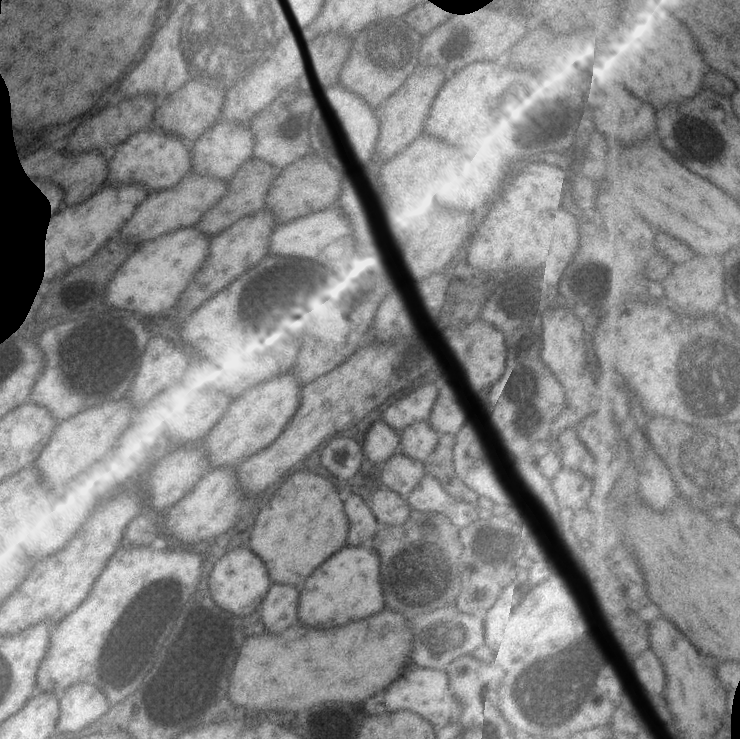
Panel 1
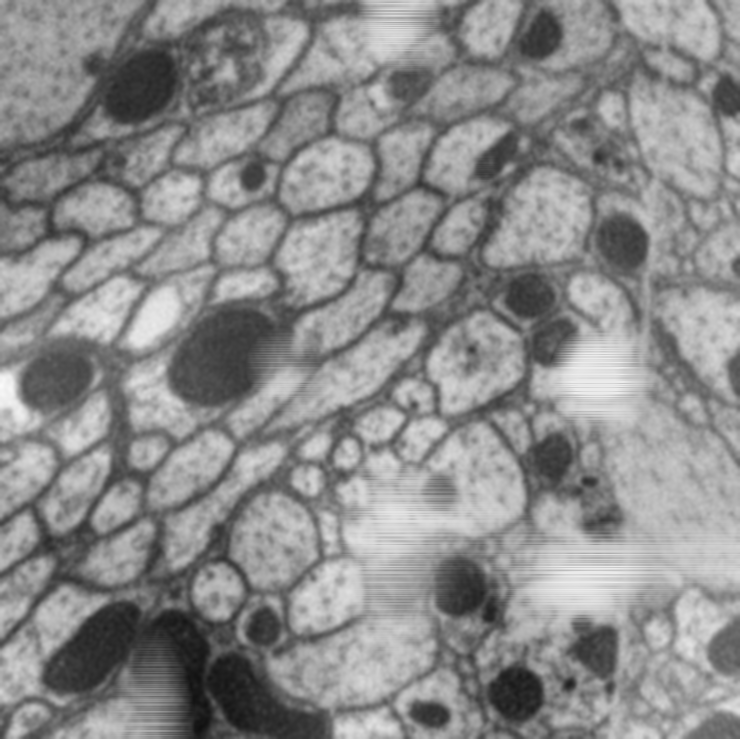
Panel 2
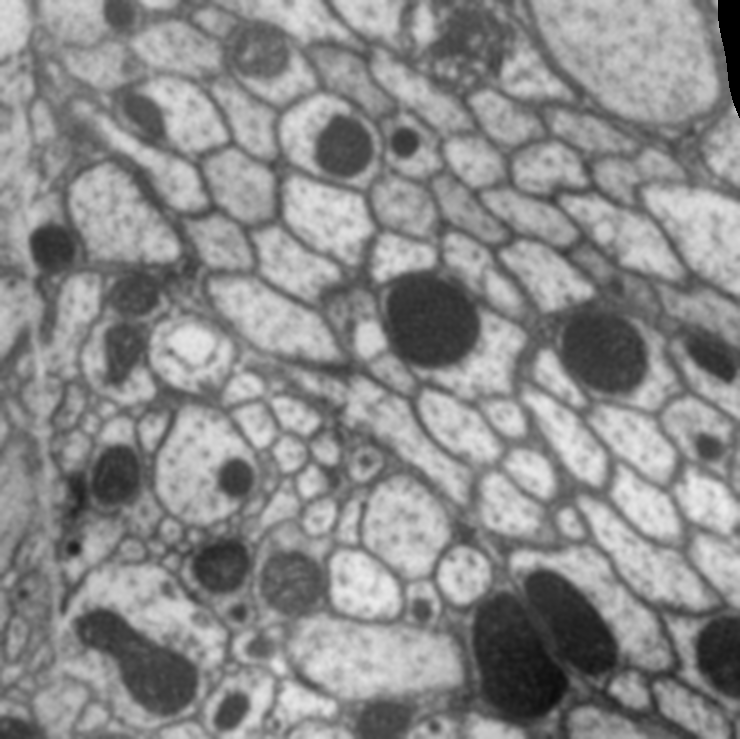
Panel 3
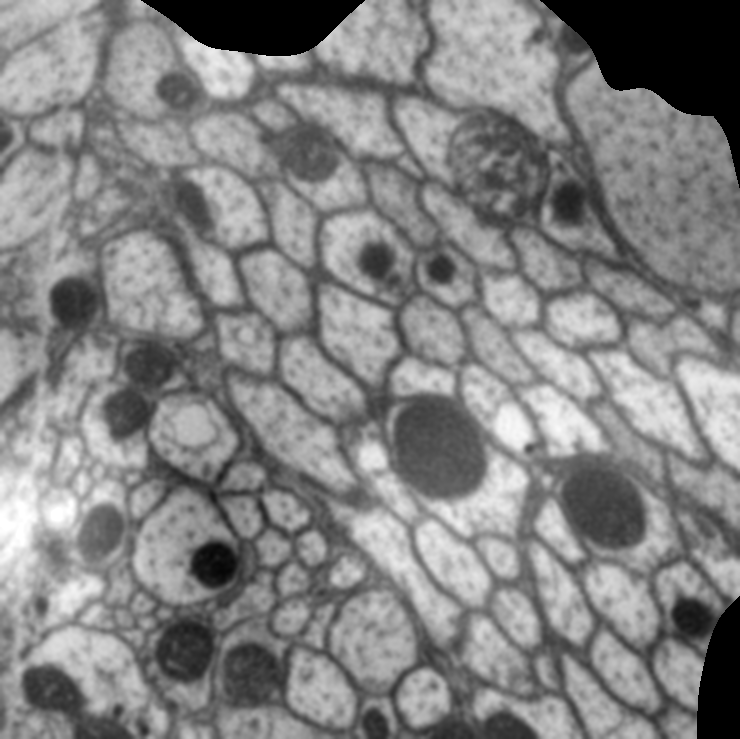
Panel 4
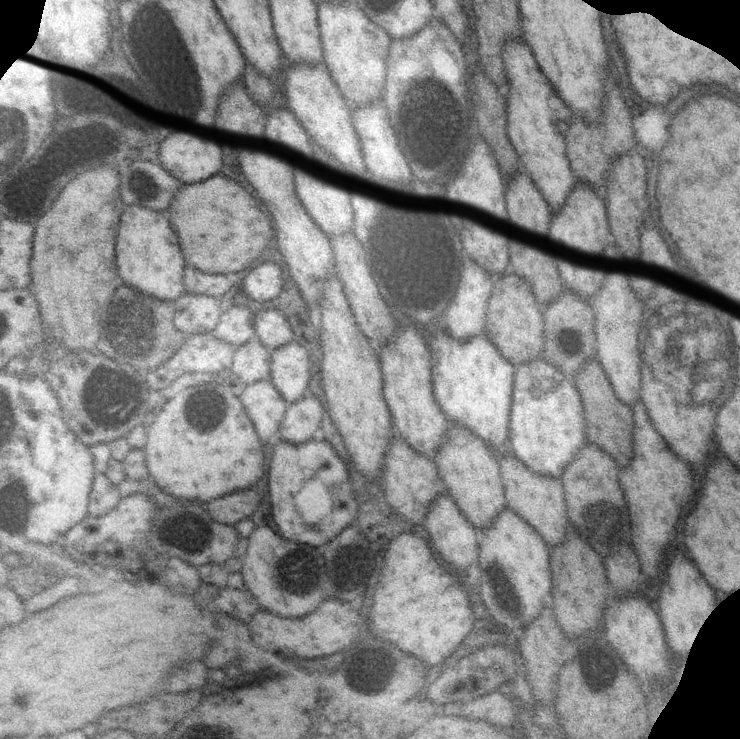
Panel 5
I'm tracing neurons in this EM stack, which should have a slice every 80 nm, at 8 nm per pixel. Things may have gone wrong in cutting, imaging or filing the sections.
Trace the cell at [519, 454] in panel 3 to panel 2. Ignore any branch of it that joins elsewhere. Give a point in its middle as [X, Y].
[119, 503]

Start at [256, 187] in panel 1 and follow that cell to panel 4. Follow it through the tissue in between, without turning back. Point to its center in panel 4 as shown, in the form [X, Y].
[490, 343]

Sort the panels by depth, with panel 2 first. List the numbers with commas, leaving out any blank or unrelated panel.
2, 5, 4, 3, 1

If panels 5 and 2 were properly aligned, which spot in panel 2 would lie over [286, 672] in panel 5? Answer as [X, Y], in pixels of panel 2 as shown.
[649, 327]

